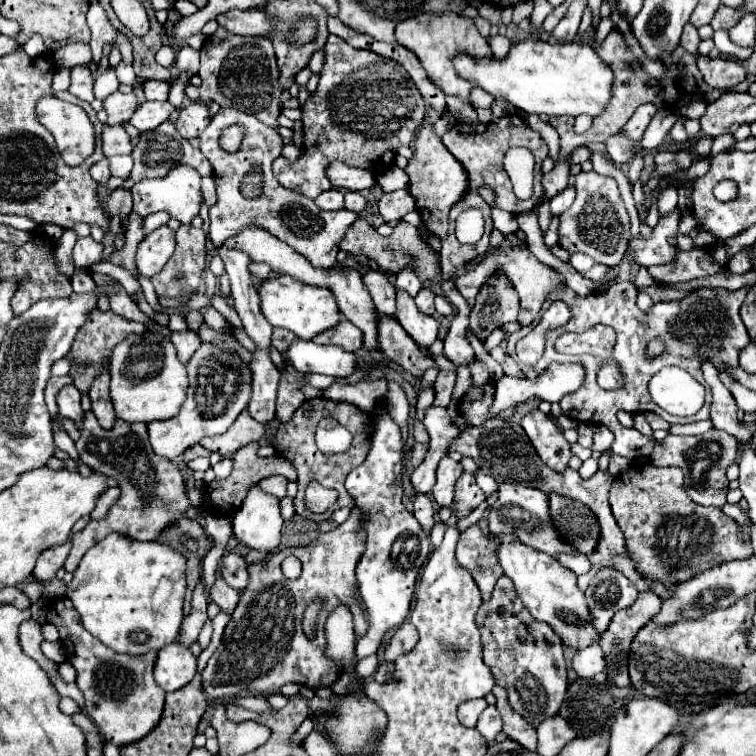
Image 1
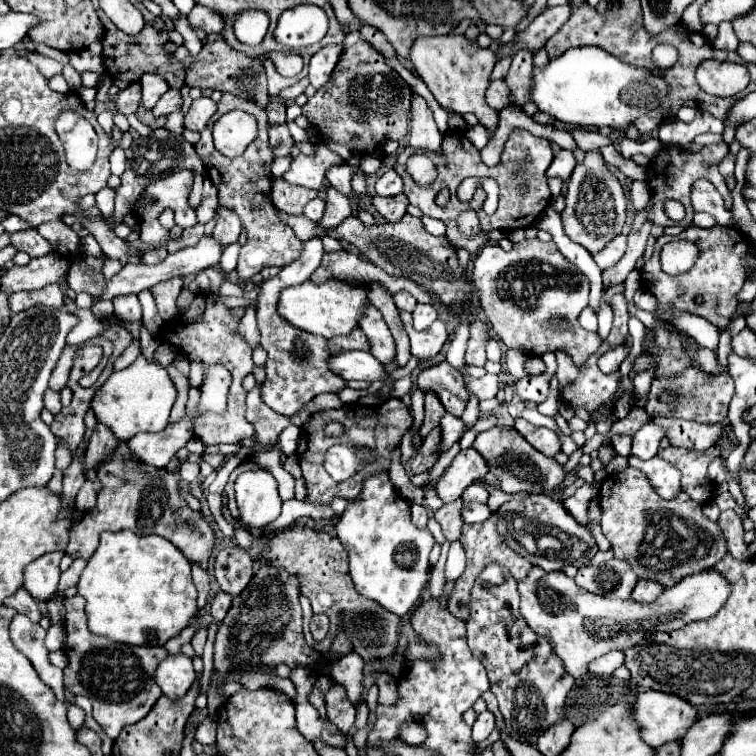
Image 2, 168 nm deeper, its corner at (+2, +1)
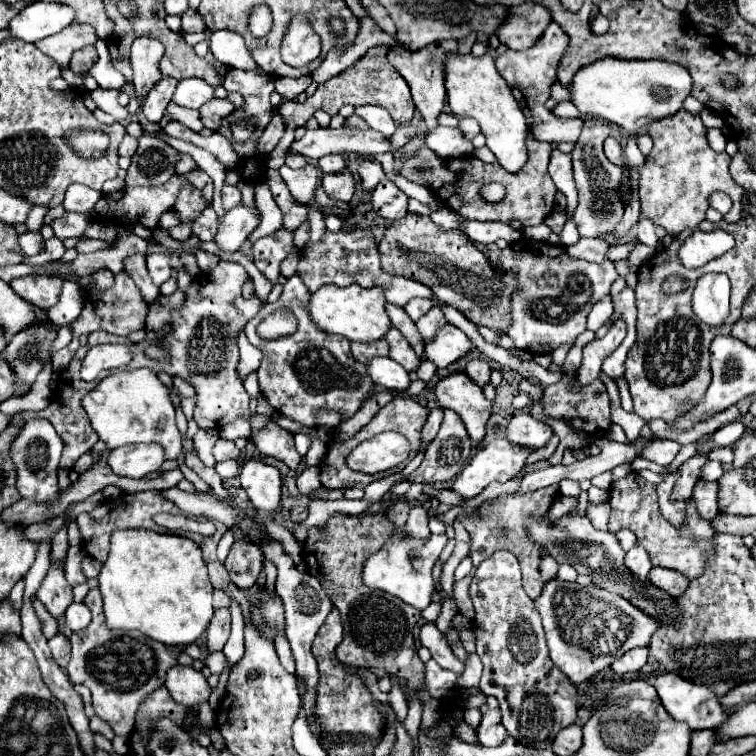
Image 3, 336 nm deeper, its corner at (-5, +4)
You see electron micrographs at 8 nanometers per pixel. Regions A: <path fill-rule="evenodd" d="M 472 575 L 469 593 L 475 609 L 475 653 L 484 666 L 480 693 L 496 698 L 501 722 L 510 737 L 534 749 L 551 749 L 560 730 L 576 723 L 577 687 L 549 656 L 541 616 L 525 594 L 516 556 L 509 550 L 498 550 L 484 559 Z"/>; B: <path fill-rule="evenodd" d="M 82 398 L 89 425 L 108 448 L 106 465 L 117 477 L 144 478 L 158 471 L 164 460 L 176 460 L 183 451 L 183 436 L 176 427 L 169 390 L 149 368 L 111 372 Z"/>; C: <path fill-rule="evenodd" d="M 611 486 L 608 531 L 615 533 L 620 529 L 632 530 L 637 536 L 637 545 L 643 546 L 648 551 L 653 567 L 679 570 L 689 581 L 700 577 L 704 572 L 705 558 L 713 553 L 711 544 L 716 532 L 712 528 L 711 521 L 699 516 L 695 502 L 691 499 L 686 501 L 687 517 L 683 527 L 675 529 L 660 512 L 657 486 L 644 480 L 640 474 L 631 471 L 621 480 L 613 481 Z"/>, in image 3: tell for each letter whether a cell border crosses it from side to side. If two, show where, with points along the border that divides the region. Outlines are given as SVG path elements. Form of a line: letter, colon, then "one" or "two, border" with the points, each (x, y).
A: one
B: two, border (108, 450), (139, 442), (158, 444), (163, 450), (163, 457), (165, 459)
C: one

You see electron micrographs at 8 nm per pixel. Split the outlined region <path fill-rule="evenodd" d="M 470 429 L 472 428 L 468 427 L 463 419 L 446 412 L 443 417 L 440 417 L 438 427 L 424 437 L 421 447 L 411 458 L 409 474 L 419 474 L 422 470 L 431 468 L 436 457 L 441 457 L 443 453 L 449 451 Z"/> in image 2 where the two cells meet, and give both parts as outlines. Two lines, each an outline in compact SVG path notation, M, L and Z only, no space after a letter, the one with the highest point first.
M446 412L439 419L438 429L440 429L440 442L438 442L438 454L436 457L441 457L443 453L449 451L472 428L468 427L467 423L460 417Z
M435 427L424 438L421 447L417 449L415 455L411 458L410 475L419 474L422 470L431 468L435 463L438 454L438 442L440 442L440 429Z

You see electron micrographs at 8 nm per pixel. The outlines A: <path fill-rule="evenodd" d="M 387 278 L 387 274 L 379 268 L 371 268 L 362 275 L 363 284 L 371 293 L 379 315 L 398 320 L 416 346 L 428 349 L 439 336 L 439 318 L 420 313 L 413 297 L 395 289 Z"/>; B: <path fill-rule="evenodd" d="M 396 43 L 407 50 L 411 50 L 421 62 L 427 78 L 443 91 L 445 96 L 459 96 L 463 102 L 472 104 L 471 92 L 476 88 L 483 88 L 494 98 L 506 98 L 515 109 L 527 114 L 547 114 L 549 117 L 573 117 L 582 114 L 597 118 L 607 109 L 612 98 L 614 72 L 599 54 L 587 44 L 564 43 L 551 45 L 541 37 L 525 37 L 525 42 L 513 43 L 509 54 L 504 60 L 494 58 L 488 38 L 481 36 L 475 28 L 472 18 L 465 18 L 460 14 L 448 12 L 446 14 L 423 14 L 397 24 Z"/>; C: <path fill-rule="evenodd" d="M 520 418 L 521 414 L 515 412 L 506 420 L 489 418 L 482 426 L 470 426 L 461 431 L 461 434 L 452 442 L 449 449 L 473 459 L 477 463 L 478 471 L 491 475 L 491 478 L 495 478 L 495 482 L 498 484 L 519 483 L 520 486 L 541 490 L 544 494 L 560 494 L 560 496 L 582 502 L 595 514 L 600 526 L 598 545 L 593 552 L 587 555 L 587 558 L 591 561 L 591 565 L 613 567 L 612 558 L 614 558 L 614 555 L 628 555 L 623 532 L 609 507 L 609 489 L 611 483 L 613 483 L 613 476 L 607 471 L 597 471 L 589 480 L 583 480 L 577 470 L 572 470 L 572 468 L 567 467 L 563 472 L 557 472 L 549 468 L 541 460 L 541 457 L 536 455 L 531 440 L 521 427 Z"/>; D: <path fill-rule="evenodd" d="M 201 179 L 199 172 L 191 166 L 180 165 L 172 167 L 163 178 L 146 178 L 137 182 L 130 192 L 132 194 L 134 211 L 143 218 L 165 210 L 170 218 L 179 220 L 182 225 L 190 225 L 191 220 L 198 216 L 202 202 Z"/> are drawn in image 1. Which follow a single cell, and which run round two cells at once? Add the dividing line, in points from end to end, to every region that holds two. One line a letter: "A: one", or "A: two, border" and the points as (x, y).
A: two, border (398, 291), (395, 294), (396, 318)
B: two, border (493, 58), (476, 58), (466, 53), (460, 53), (452, 60), (454, 69), (476, 86)
C: one
D: one

